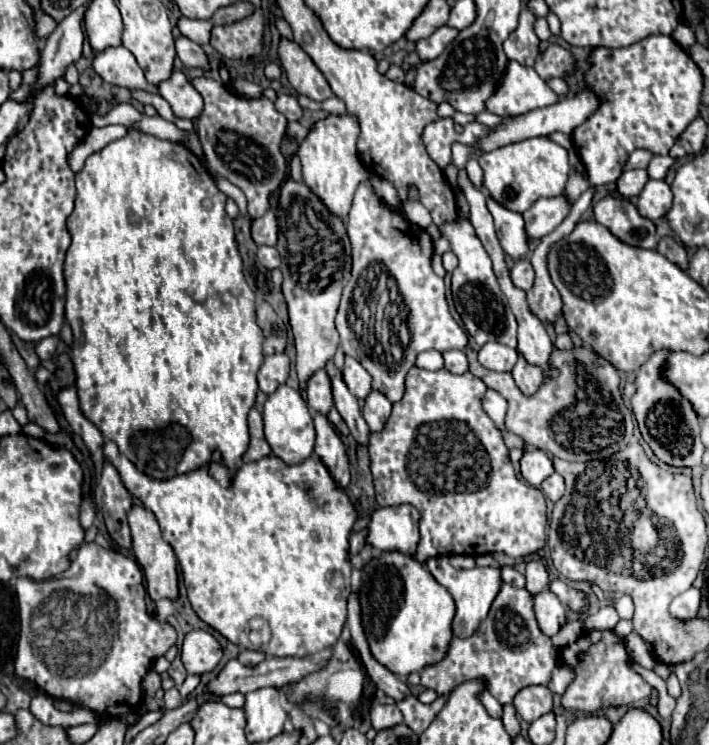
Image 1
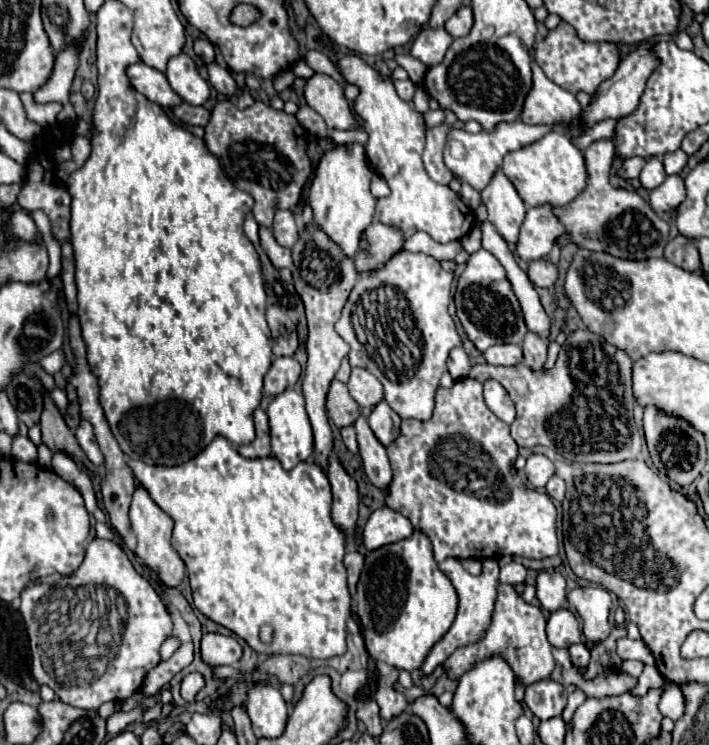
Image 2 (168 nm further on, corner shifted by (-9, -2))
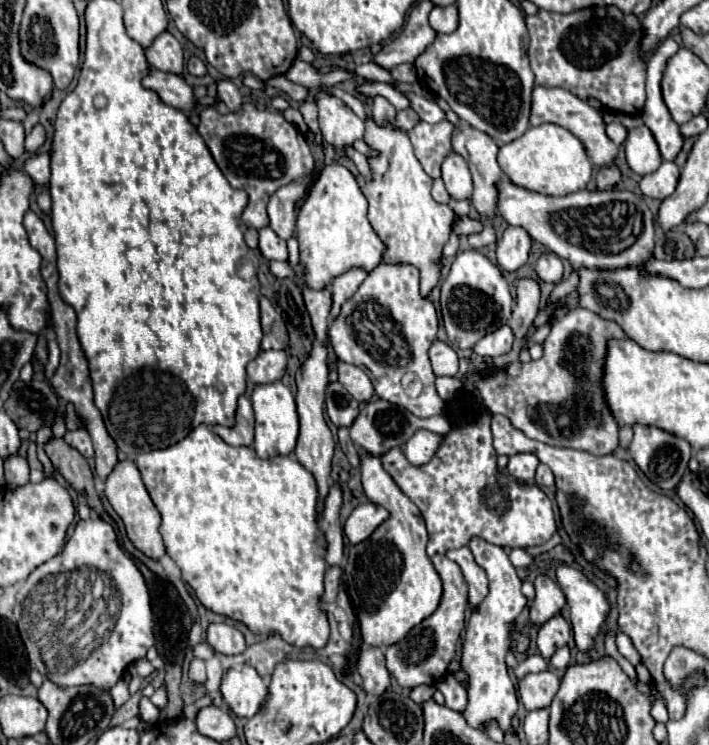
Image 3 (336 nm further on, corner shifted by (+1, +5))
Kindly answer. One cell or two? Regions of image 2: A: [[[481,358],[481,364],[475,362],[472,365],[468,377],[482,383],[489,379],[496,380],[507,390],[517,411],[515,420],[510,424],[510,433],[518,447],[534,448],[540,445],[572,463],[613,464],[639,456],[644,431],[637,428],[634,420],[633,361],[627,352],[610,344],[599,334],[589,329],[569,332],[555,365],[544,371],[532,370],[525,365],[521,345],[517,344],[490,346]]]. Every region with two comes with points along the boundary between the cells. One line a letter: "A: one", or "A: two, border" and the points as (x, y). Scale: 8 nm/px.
A: two, border (482, 361), (493, 365), (505, 366), (523, 363)

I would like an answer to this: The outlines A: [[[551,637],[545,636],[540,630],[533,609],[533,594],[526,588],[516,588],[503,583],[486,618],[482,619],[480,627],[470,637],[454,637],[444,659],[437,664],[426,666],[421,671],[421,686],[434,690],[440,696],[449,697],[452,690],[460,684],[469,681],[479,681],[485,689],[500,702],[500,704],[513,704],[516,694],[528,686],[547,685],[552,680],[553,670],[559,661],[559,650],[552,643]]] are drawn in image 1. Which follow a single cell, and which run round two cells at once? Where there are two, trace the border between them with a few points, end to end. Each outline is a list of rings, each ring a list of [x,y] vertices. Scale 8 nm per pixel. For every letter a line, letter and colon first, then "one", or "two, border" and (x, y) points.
A: one

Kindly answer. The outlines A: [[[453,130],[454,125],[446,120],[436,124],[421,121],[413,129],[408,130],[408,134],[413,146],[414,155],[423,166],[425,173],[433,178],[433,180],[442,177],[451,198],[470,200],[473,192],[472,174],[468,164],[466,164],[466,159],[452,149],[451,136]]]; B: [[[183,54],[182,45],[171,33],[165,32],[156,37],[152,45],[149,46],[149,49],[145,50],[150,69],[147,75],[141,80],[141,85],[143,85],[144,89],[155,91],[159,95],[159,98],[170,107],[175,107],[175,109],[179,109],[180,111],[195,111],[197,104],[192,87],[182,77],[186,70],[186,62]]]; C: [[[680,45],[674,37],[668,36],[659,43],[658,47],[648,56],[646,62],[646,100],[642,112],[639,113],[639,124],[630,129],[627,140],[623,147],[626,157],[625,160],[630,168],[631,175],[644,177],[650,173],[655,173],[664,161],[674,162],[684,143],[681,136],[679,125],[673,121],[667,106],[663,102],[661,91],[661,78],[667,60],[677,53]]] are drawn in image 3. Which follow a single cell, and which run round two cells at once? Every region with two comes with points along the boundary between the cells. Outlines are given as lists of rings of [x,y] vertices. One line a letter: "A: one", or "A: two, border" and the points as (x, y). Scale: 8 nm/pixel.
A: two, border (451, 147), (441, 162), (439, 168), (440, 176)
B: two, border (150, 68), (153, 67), (164, 72), (172, 72), (181, 77)
C: two, border (640, 123), (652, 134), (662, 161)

